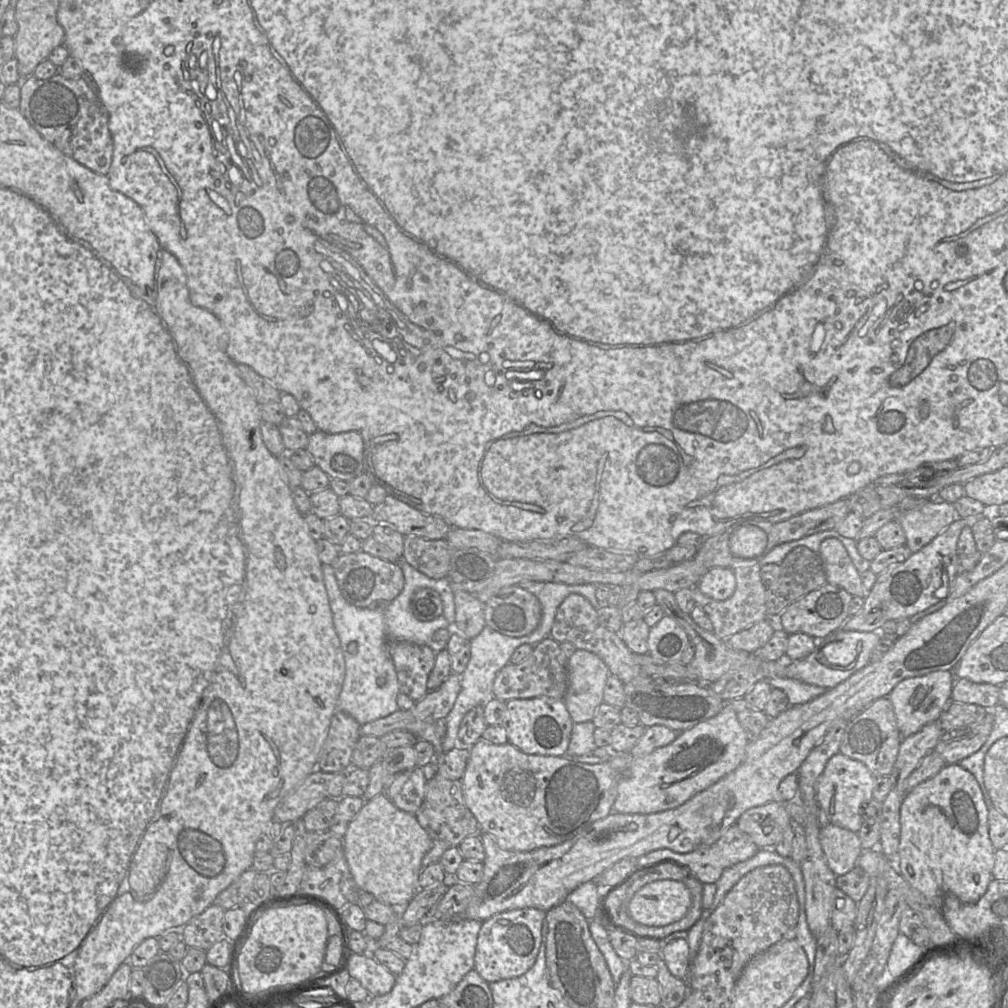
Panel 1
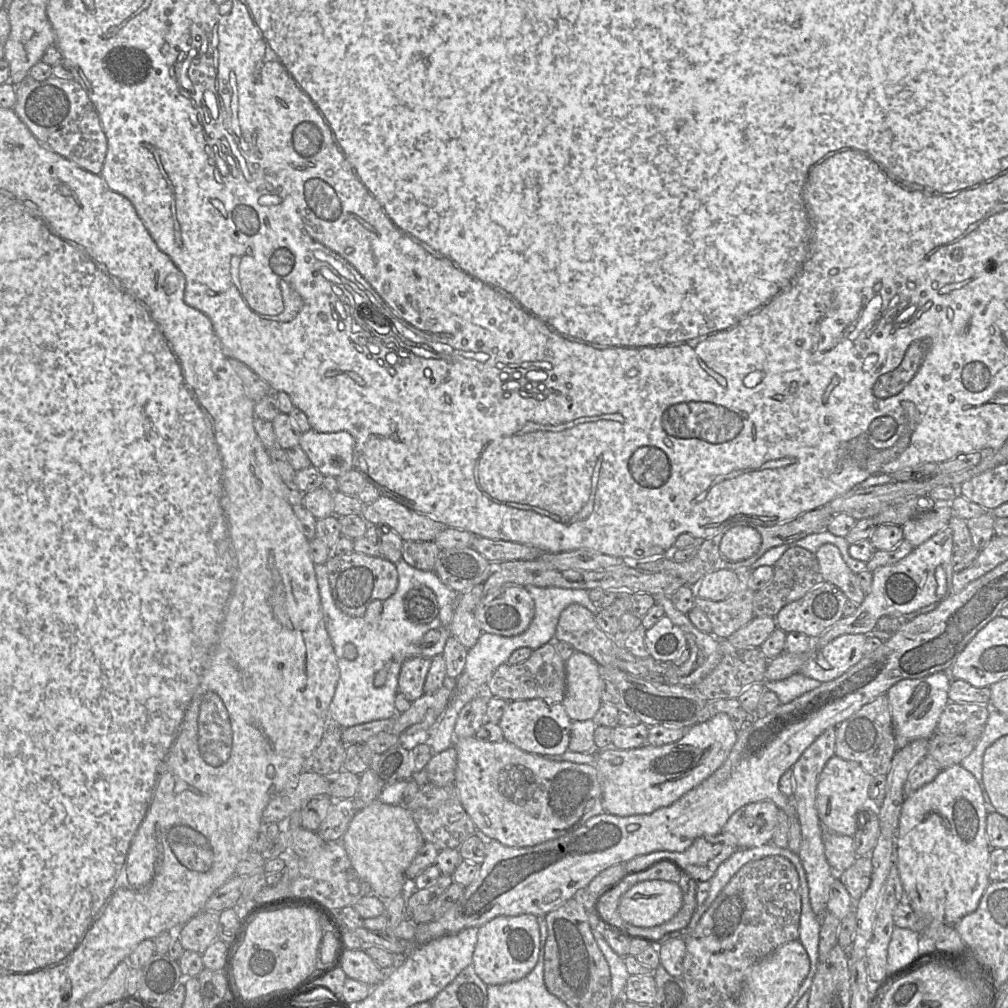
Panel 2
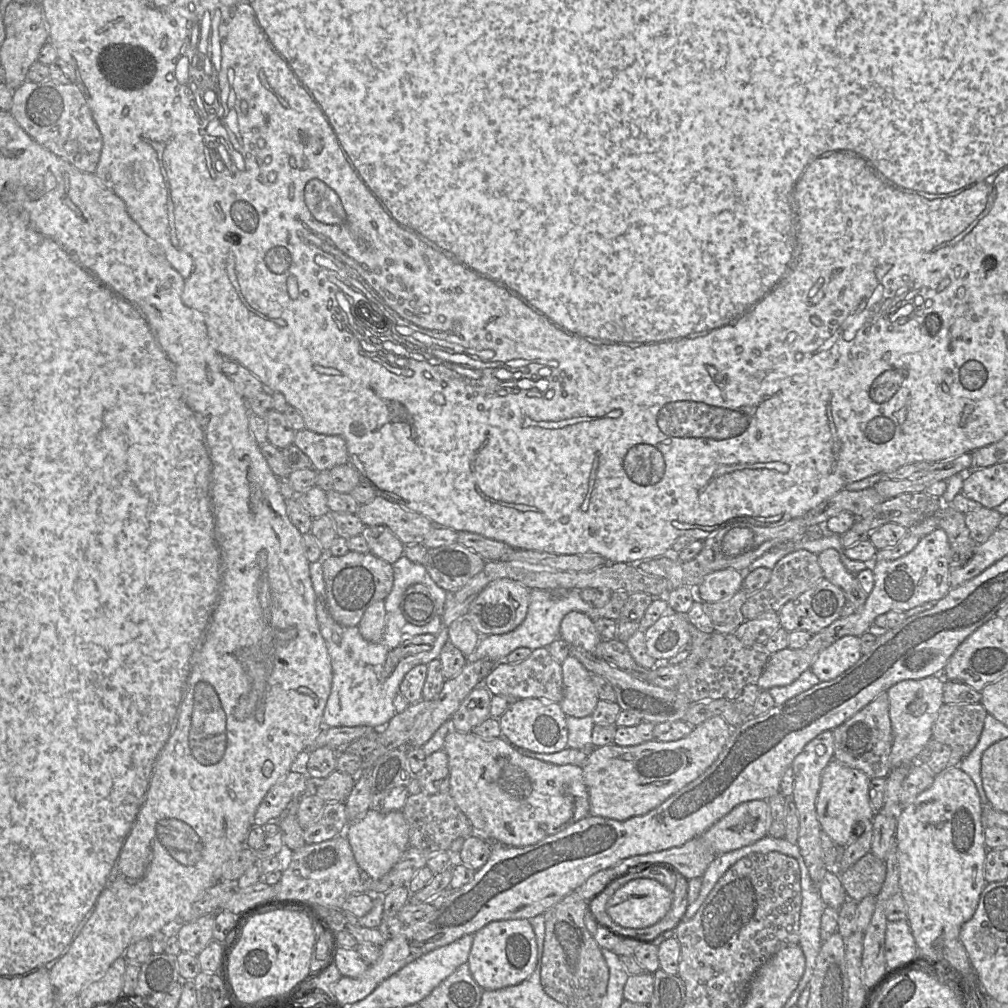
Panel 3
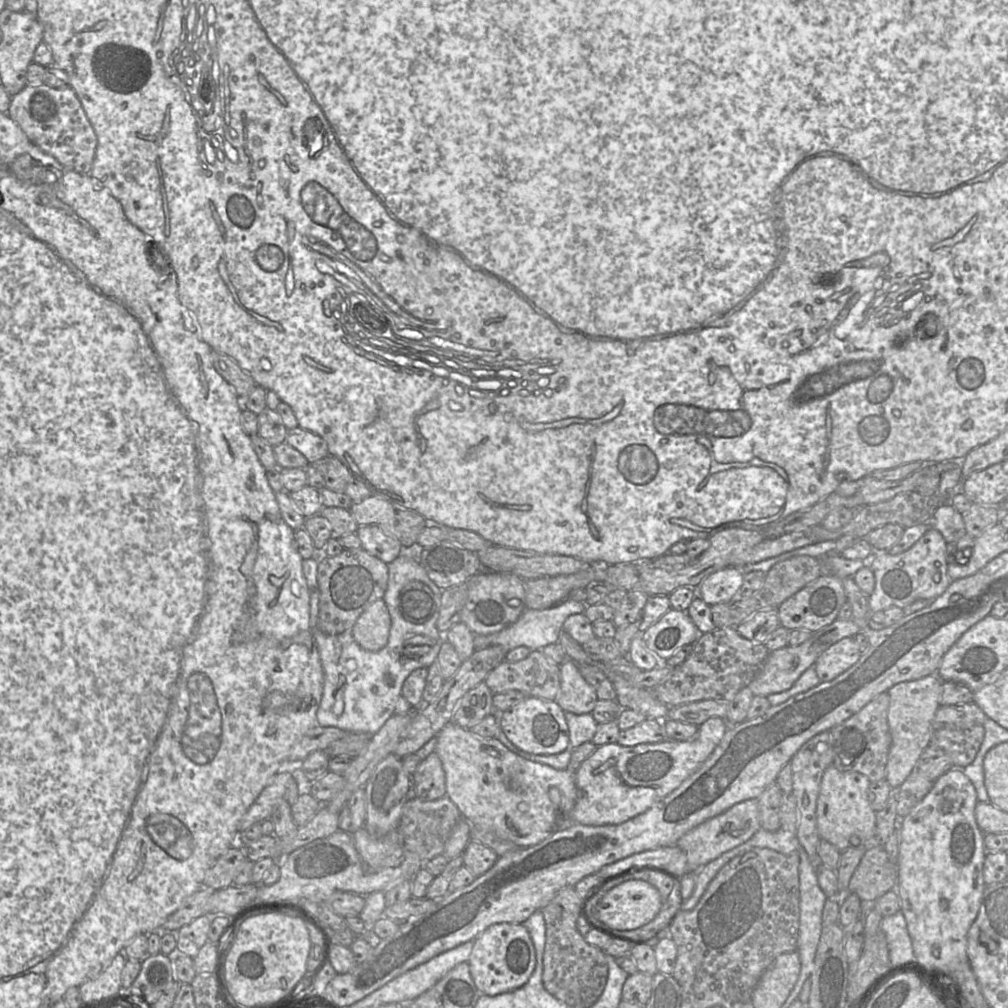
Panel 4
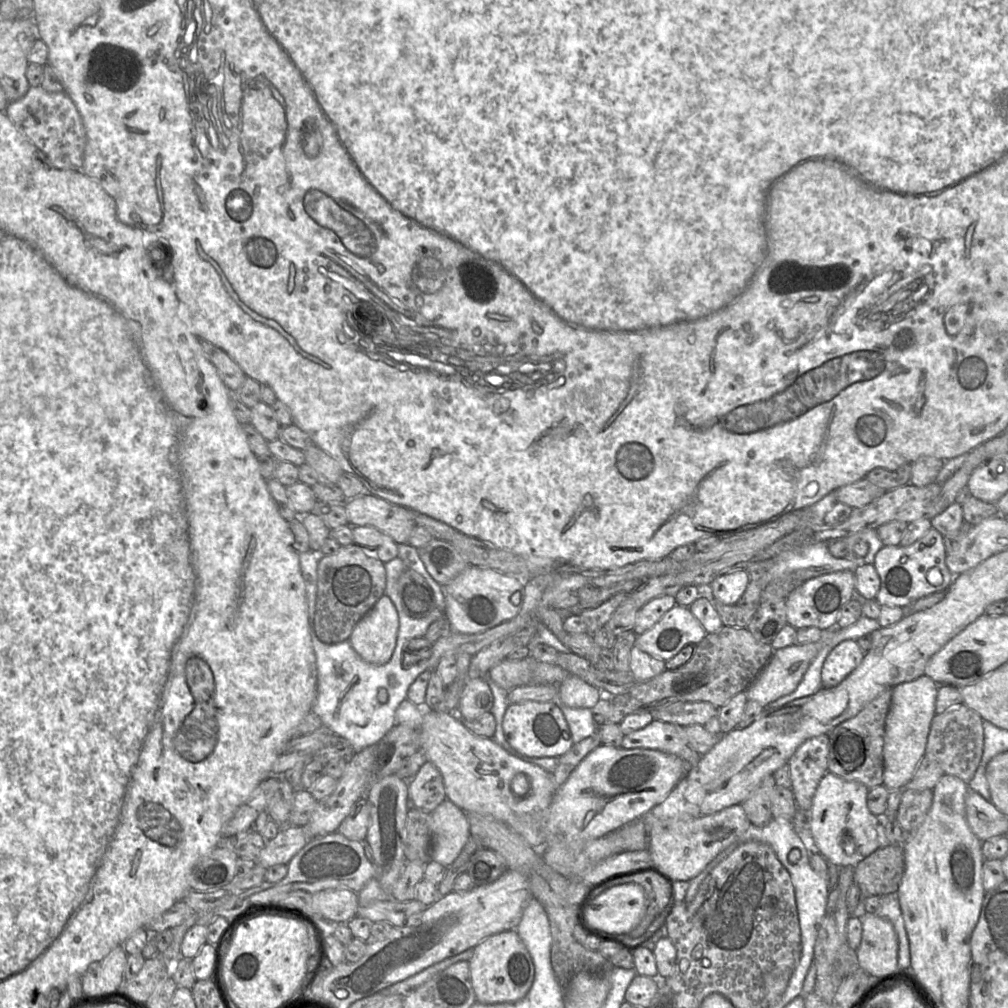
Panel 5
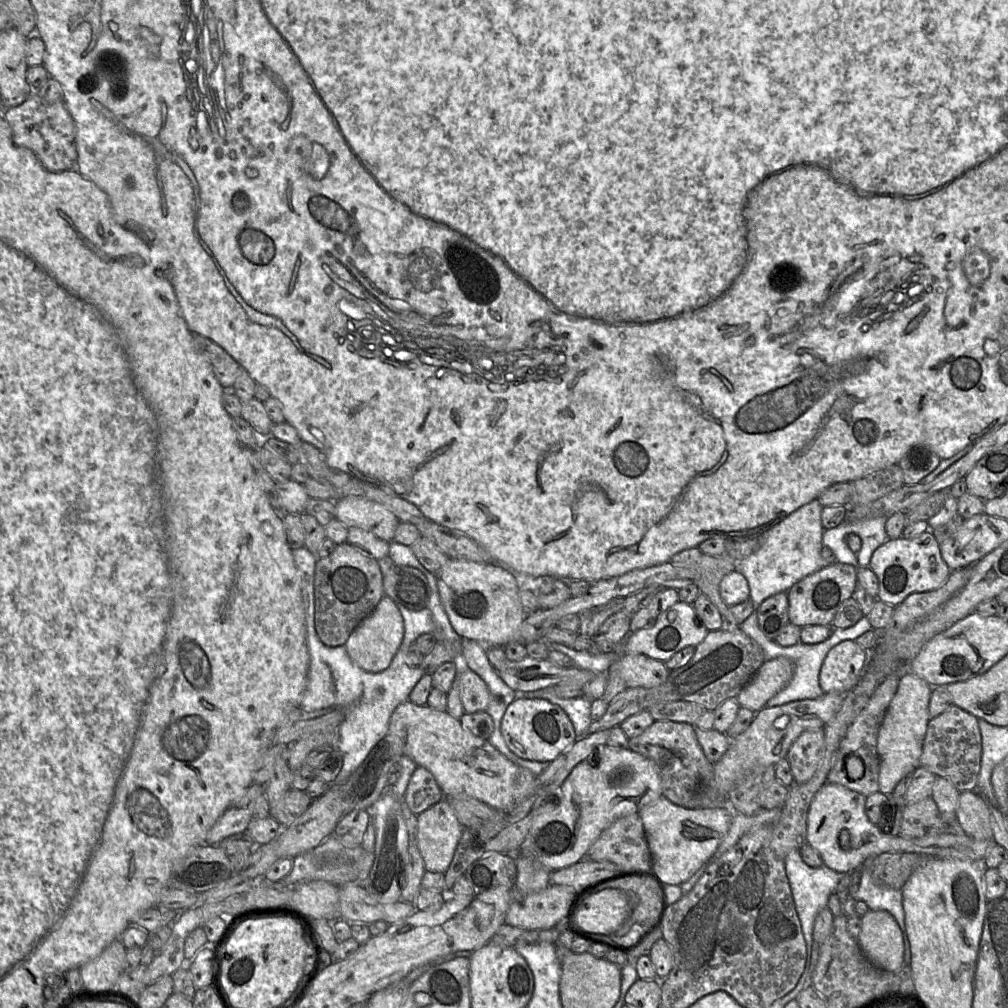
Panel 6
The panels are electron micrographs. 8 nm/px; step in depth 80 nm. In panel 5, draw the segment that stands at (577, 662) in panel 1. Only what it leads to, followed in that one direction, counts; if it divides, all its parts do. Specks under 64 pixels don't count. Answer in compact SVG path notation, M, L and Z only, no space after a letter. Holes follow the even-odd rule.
M570 674L558 685L558 699L571 708L592 709L602 696L598 688L576 675Z

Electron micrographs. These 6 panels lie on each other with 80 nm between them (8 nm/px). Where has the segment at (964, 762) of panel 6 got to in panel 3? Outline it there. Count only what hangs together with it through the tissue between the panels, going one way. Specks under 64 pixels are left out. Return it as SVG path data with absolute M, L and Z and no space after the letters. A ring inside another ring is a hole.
M944 703L934 722L932 738L965 757L978 743L987 714L981 703Z

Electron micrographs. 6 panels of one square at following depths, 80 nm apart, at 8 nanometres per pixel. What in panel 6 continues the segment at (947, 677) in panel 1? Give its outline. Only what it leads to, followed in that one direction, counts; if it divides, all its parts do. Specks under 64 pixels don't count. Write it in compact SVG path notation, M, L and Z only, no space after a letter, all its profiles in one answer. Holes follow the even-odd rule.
M913 673L900 677L897 691L888 706L877 737L879 755L879 791L890 795L901 779L910 776L920 766L923 742L927 731L929 701L933 687Z

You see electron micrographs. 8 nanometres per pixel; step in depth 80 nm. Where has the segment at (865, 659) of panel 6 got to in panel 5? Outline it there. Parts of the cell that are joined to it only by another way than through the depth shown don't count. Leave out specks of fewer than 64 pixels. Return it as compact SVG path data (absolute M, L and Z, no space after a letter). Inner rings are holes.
M844 640L836 645L825 658L821 681L825 688L840 684L861 663L863 651L855 640Z

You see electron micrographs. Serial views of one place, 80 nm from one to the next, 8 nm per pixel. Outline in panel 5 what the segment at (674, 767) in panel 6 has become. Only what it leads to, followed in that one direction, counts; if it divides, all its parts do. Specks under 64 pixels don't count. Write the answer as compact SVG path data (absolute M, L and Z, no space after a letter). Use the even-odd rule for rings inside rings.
M656 719L644 728L624 735L621 747L652 749L673 754L687 762L690 769L702 756L690 746L683 726Z

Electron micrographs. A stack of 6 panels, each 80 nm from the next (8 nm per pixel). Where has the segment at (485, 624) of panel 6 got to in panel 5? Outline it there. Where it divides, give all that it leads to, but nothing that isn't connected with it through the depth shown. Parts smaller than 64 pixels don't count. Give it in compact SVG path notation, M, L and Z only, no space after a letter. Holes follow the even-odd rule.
M469 565L443 586L445 617L453 631L479 634L515 618L522 605L523 578L491 568Z

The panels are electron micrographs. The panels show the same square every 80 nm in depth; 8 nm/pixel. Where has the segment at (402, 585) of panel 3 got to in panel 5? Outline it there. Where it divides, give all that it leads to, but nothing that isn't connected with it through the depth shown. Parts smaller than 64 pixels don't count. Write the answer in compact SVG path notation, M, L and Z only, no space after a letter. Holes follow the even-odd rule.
M308 551L299 553L300 568L306 585L308 602L308 618L313 650L316 657L318 673L317 693L312 711L322 720L323 726L335 735L345 738L354 752L378 743L396 724L395 712L399 704L407 698L410 685L424 671L428 670L425 659L408 667L403 666L403 656L408 643L414 638L424 637L428 627L438 620L443 612L433 609L422 618L409 616L404 609L398 594L398 579L407 568L399 557L384 563L386 572L387 595L396 607L399 616L399 629L396 647L391 659L383 665L373 665L365 662L352 648L349 641L338 644L325 644L315 637L311 622L314 620L316 607L316 583L319 553Z

